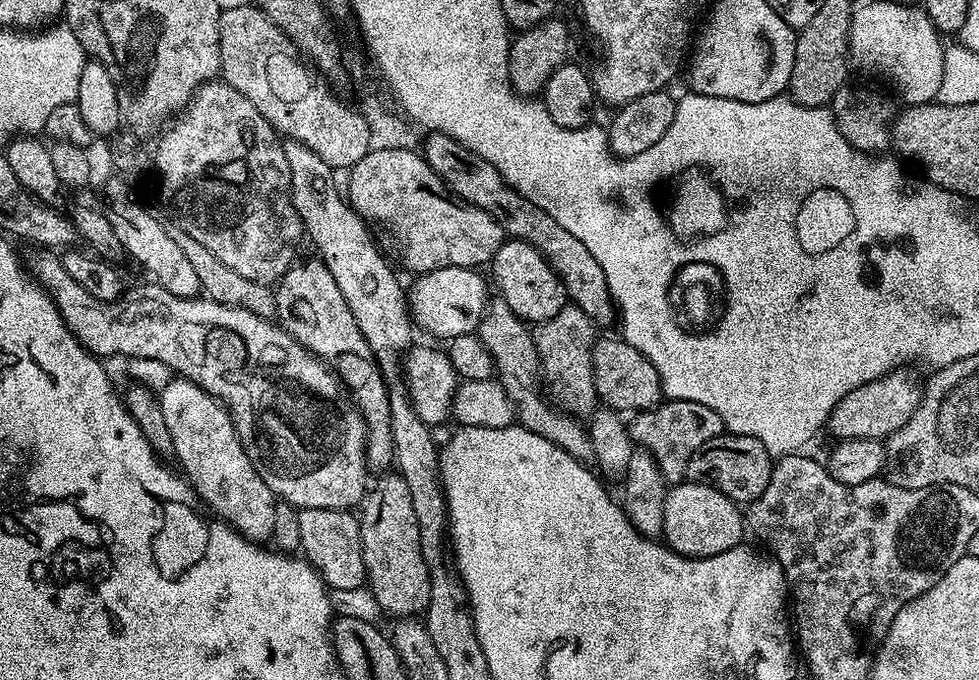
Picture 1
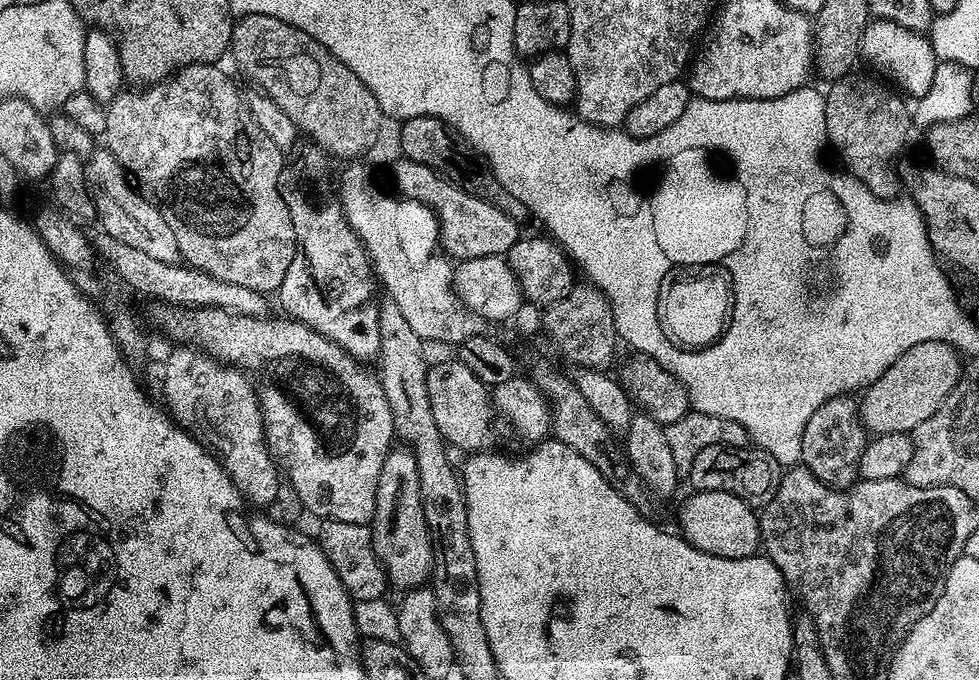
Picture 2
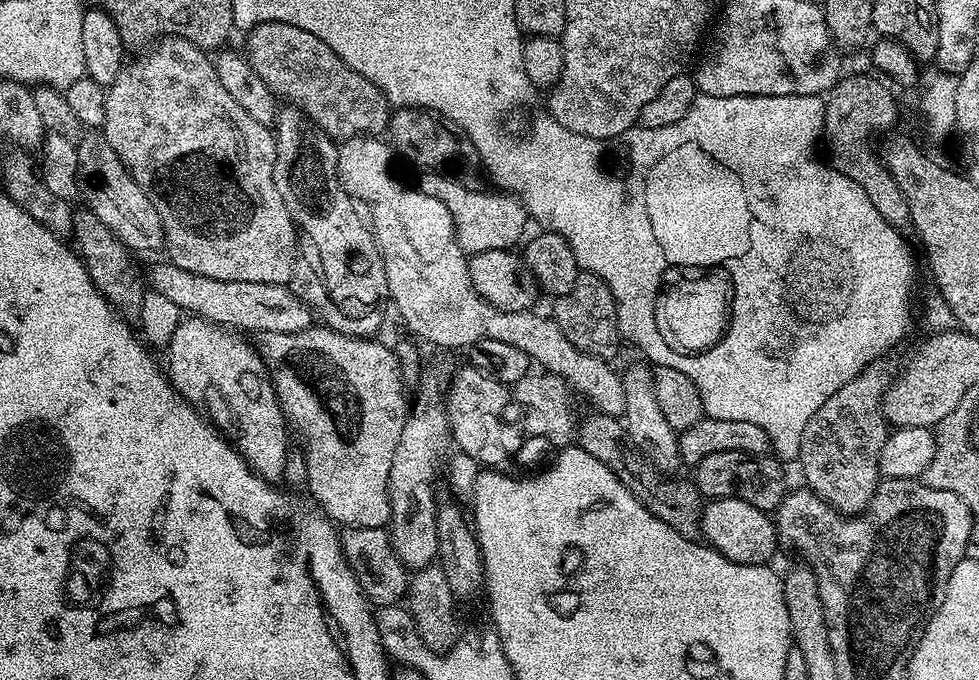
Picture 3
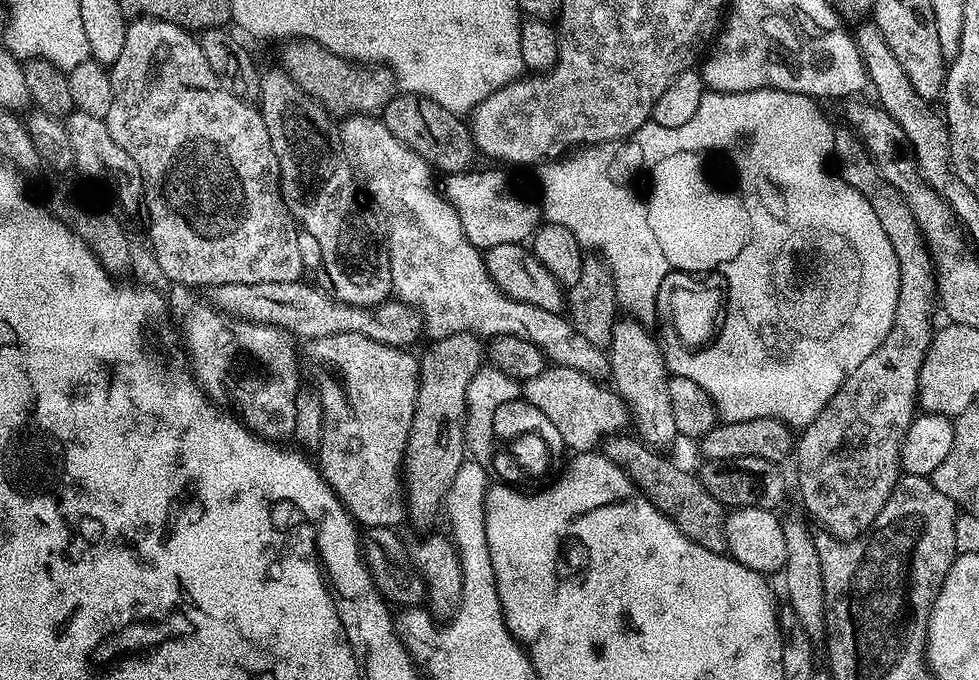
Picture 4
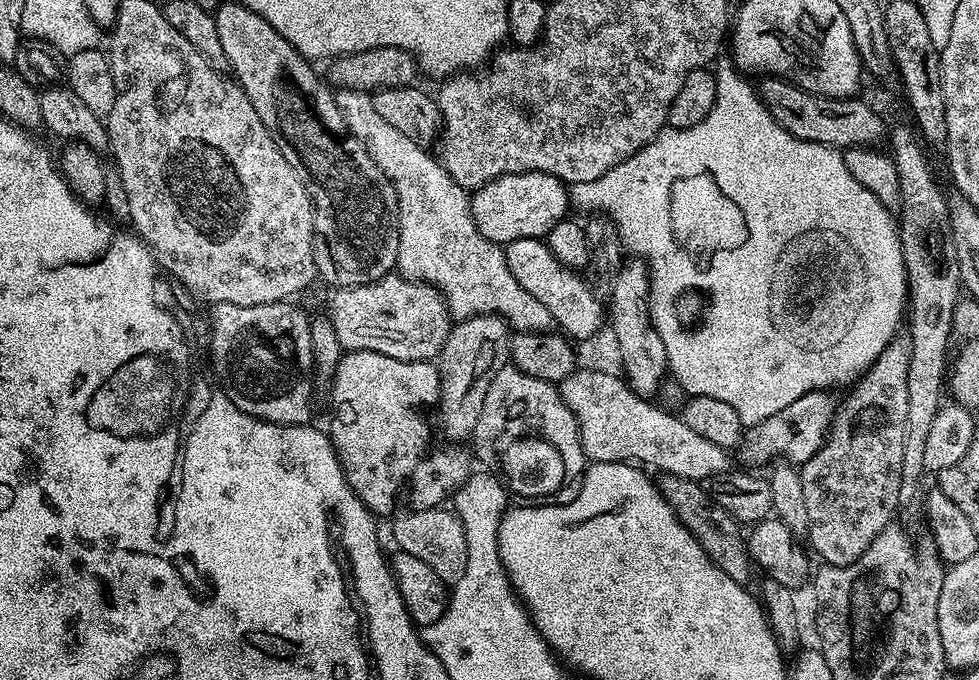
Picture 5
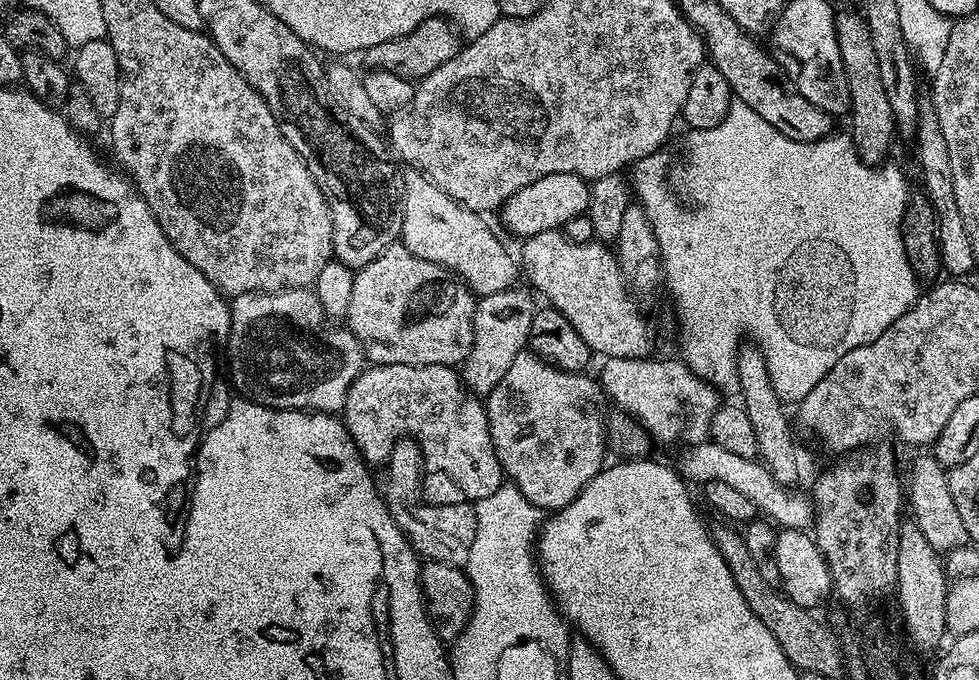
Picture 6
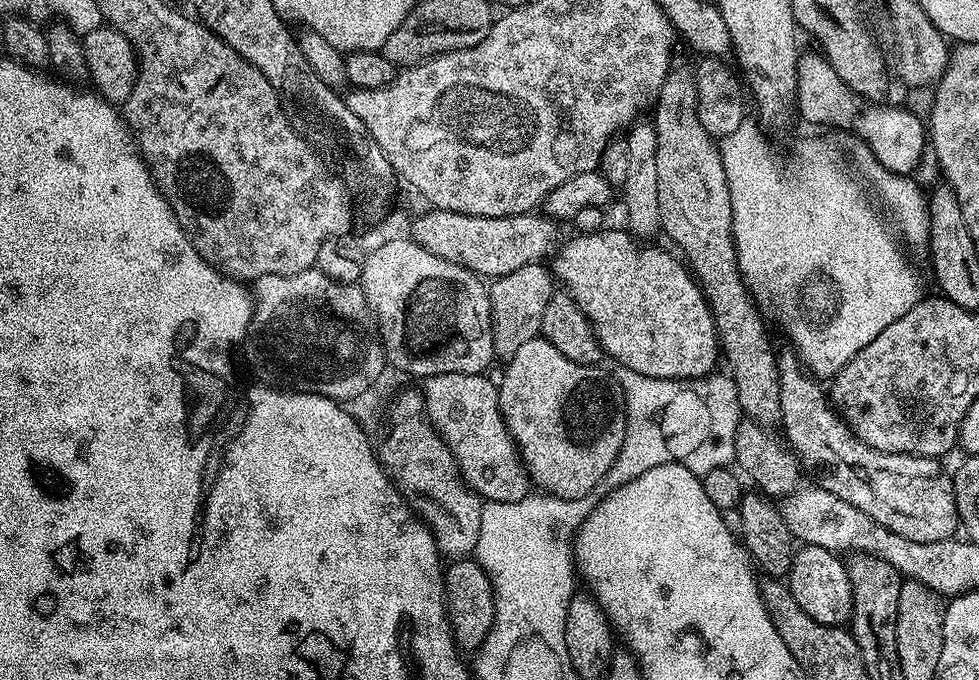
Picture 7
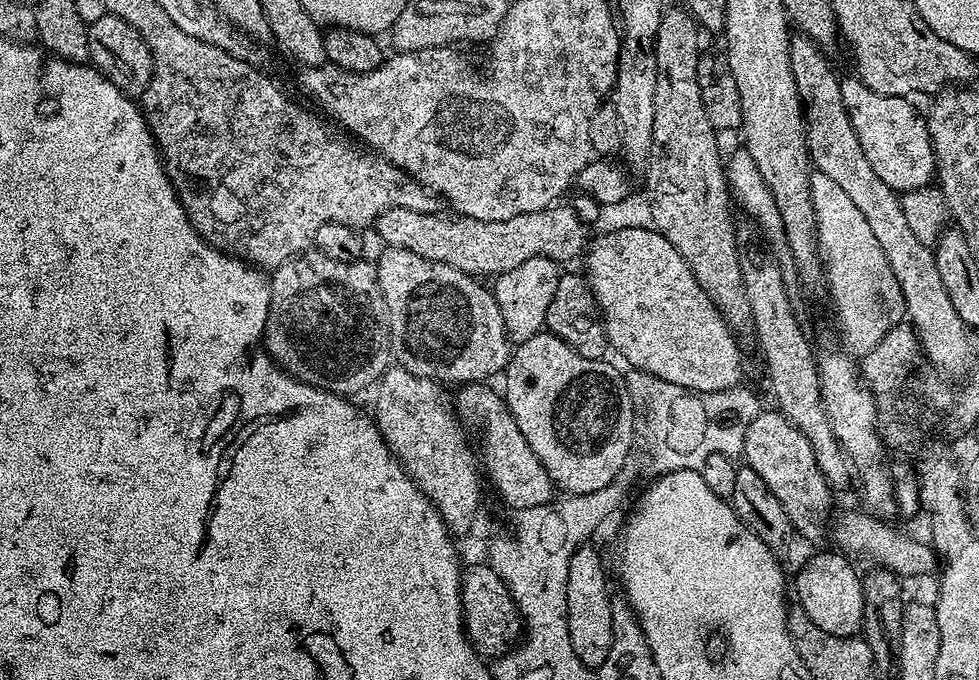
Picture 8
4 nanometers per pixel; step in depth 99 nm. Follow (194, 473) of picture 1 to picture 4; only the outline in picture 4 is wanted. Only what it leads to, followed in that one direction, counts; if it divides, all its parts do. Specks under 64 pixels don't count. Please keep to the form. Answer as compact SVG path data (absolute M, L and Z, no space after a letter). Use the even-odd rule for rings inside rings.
M196 304L184 316L182 340L186 345L195 379L215 403L231 409L240 423L245 424L251 432L265 440L287 441L294 430L294 398L298 398L302 391L300 360L296 357L297 337L285 328L243 320L209 304Z

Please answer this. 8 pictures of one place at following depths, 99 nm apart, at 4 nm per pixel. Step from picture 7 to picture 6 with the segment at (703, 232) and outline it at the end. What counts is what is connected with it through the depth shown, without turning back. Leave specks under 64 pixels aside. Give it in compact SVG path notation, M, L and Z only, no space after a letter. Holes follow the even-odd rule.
M741 347L736 355L736 384L740 388L739 399L744 412L750 418L750 426L754 426L754 438L758 438L756 451L762 457L762 463L779 484L795 485L795 480L800 476L800 452L796 449L796 436L792 433L792 424L788 421L787 414L784 413L785 401L780 399L770 382L770 370L766 370L766 358L762 358L759 348Z

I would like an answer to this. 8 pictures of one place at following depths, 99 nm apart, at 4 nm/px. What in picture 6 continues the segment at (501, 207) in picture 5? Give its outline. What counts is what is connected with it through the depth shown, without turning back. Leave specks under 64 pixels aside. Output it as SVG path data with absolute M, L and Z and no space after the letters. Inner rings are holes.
M546 174L546 178L538 178L538 182L530 182L530 186L522 186L518 194L514 194L504 207L499 209L498 216L504 219L504 224L519 238L527 238L534 234L542 234L546 230L560 230L570 218L585 215L588 211L590 195L589 181L582 179L578 174Z

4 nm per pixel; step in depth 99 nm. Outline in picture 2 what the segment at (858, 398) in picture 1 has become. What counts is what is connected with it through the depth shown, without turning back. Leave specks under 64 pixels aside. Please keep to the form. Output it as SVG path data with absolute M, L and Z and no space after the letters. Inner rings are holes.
M918 342L918 346L910 346L882 378L875 380L869 388L863 389L864 401L859 401L858 413L860 423L869 433L882 434L911 434L954 390L960 381L962 360L955 348L942 342ZM960 359L960 360L959 360Z

